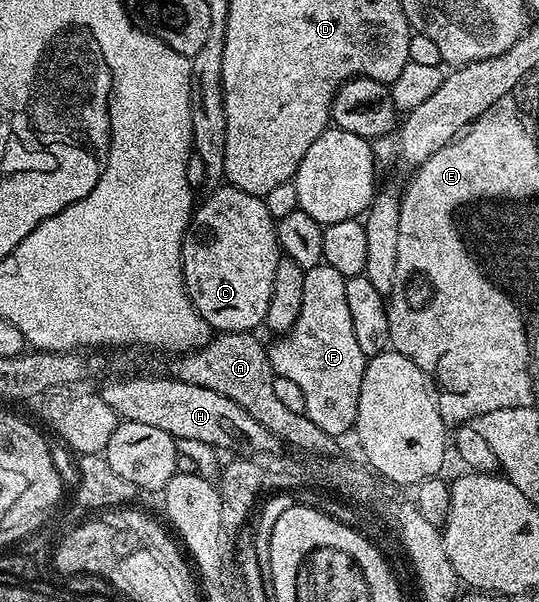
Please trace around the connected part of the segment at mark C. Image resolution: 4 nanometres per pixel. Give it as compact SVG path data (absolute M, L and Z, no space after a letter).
M227 183L221 184L219 189L211 190L207 194L208 198L204 202L195 206L192 221L188 225L188 232L184 235L184 249L180 252L180 257L184 261L184 286L188 288L188 297L192 301L192 306L198 311L202 319L206 319L209 330L222 333L252 333L256 328L261 328L266 319L266 307L270 307L270 291L274 291L274 270L282 256L280 244L276 238L276 218L266 211L266 203L262 197L255 197L246 191L236 189Z

